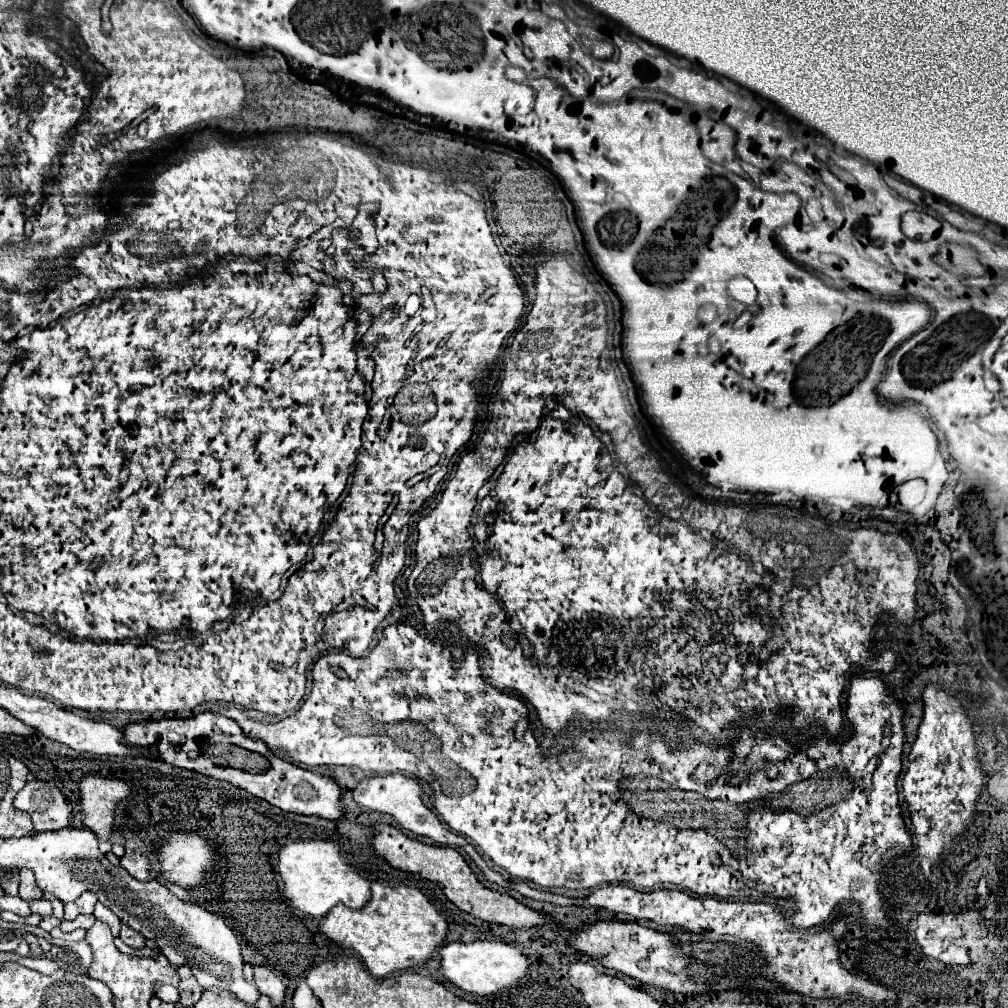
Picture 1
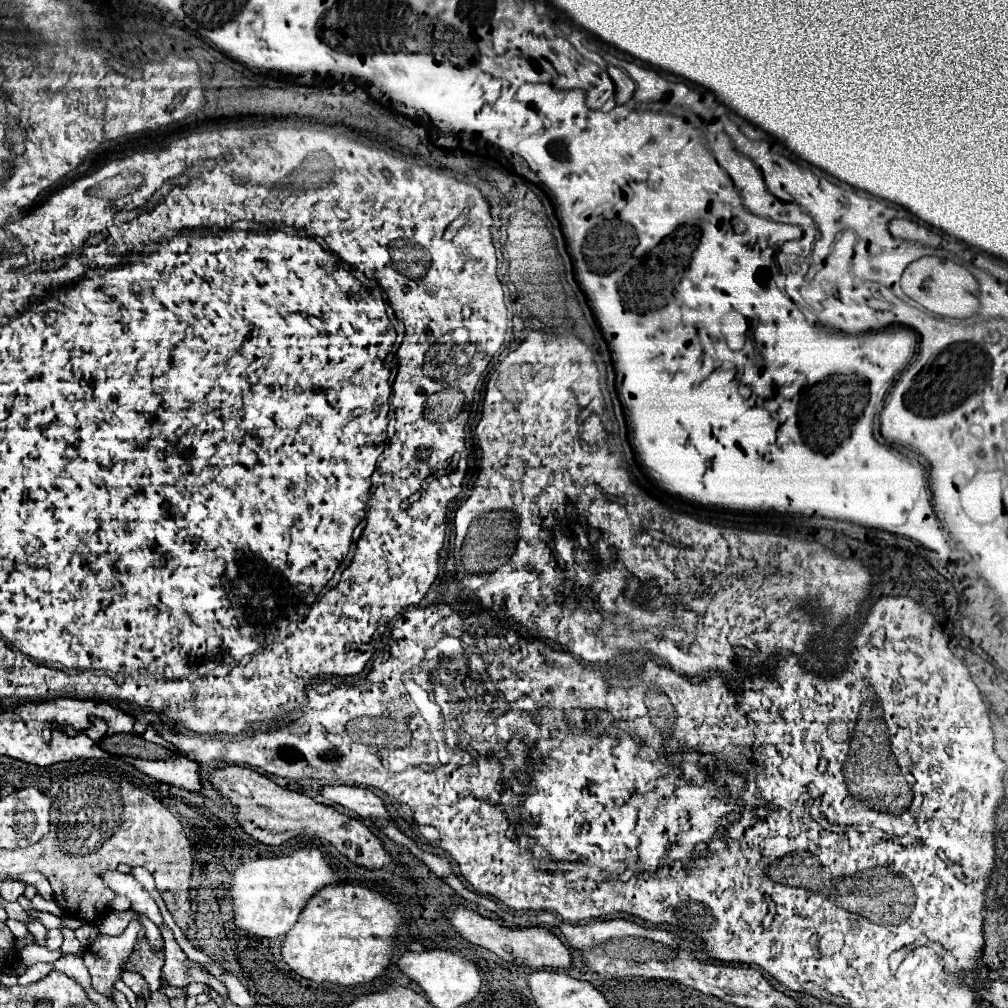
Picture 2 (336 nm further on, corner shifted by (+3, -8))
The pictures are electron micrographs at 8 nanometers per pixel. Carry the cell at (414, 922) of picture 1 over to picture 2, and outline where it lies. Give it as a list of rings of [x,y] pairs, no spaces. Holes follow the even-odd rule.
[[[356,884],[322,888],[306,904],[296,926],[284,936],[282,958],[294,972],[314,982],[364,984],[386,972],[400,924],[398,906],[376,890]]]

